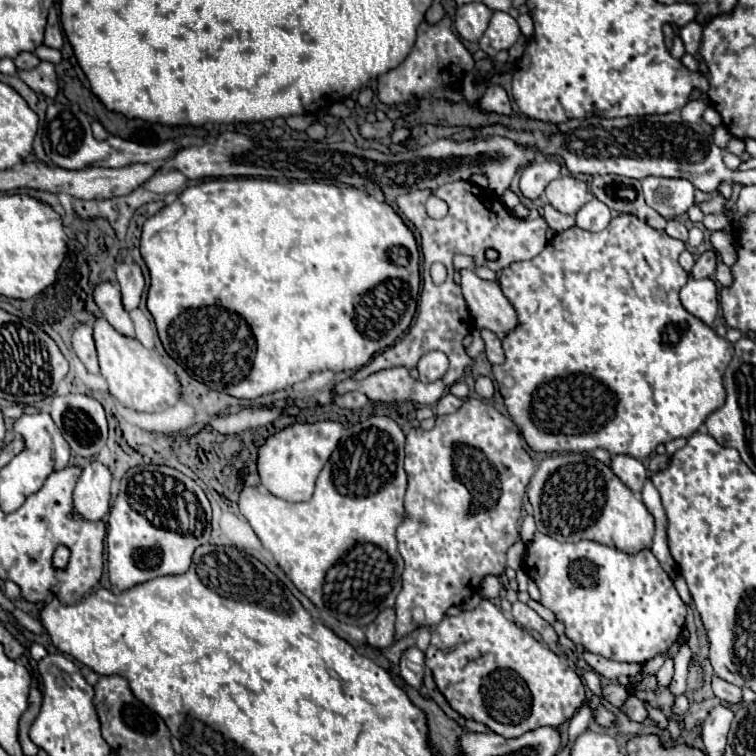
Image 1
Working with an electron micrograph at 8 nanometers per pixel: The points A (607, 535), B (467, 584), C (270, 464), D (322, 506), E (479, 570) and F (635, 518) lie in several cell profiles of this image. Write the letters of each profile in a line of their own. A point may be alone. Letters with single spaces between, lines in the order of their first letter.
A F
B E
C
D

